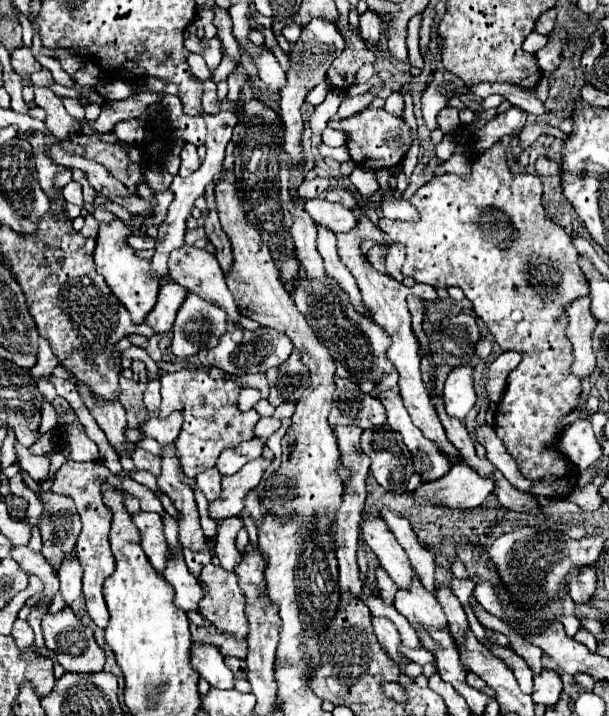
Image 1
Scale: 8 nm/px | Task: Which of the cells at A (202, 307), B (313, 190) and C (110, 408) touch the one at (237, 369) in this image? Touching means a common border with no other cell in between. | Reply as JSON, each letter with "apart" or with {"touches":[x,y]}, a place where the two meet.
{"A":{"touches":[220,337]},"B":"apart","C":"apart"}

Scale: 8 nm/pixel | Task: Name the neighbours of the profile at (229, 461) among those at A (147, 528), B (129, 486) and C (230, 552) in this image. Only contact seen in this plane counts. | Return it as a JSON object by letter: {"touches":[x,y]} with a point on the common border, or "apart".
{"A":"apart","B":"apart","C":"apart"}

